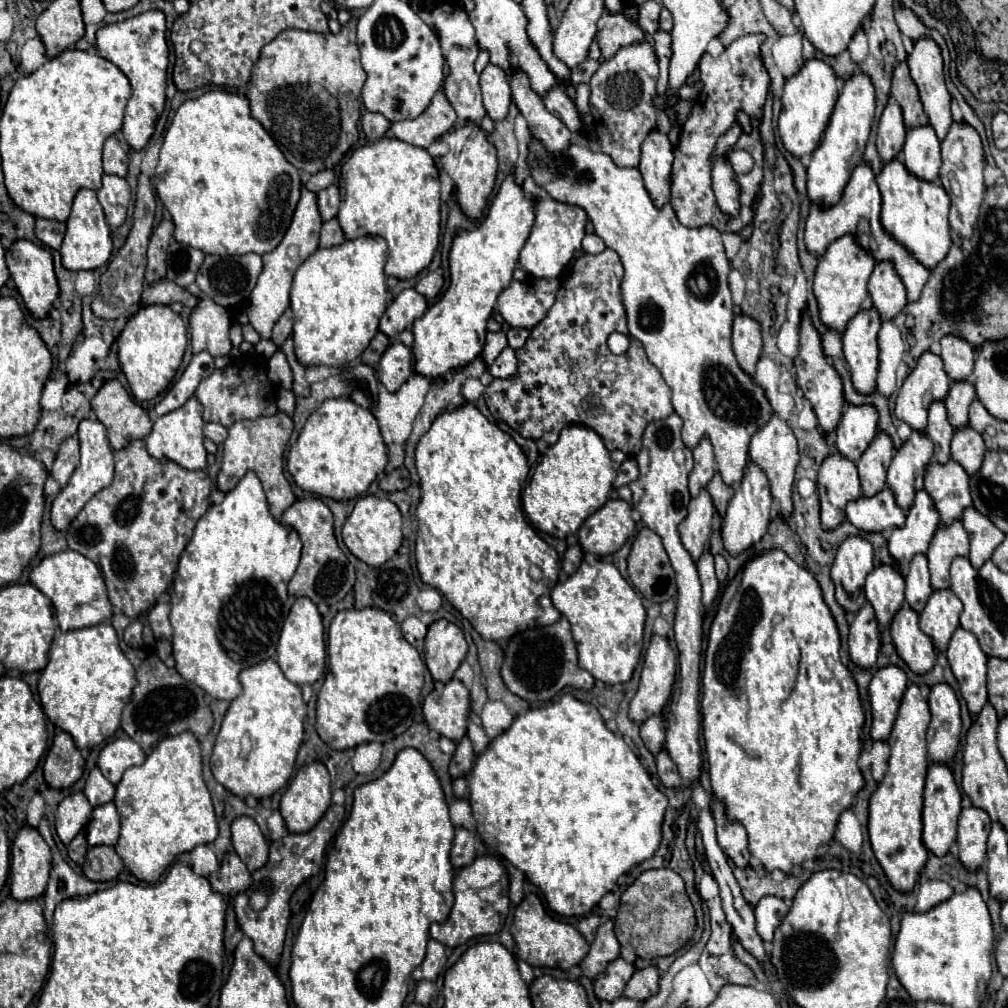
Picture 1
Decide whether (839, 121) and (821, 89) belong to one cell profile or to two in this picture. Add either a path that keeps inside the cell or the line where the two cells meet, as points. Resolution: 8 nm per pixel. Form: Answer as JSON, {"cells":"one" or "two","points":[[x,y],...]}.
{"cells":"two","points":[[811,155],[818,147],[818,144],[820,144],[822,134],[826,130],[839,96],[840,84]]}

